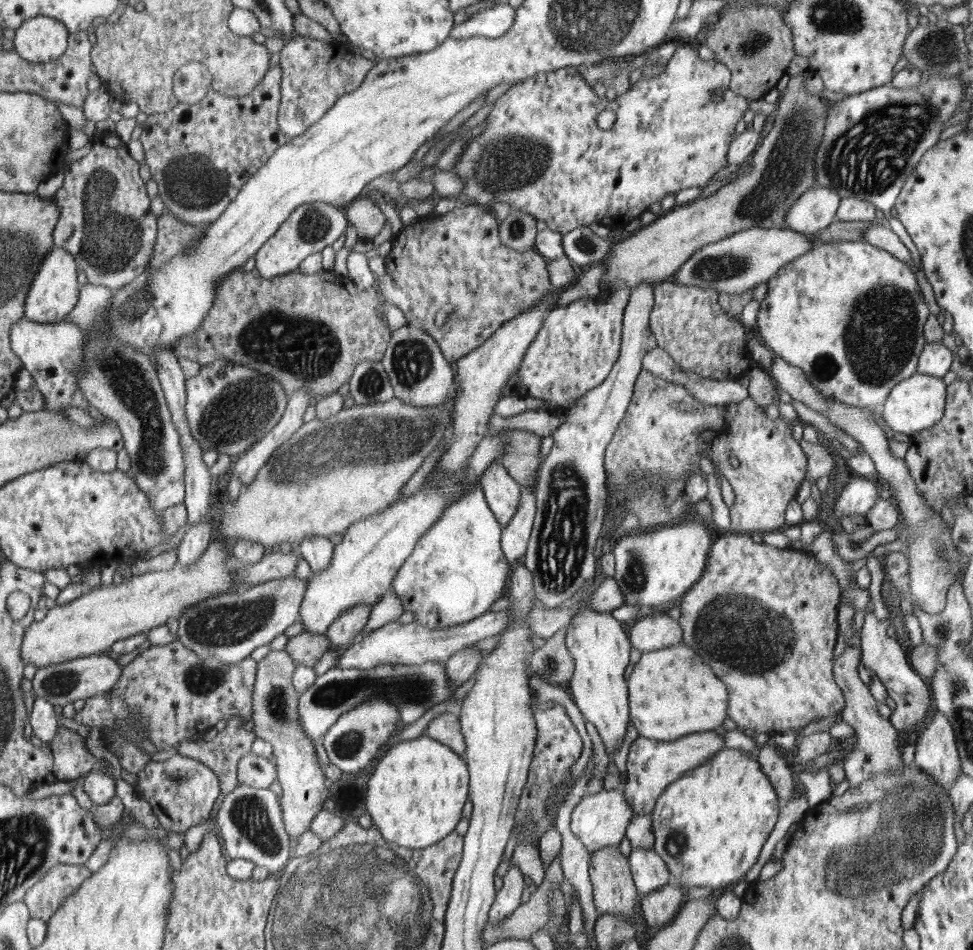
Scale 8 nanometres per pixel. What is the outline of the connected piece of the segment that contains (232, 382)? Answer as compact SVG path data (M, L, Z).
M216 360L213 364L202 366L200 372L185 381L186 404L184 413L190 427L192 437L198 441L202 450L215 450L220 454L241 455L254 443L258 443L283 418L282 412L289 402L287 390L280 386L280 382L271 377L247 368L246 365L232 365L231 361Z

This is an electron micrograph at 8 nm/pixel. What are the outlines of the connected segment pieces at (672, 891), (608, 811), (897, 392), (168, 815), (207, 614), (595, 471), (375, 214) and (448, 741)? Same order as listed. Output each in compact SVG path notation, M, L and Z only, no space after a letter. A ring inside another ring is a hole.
M668 883L666 887L660 887L658 891L641 897L641 911L645 924L654 928L668 925L679 913L684 892L685 889L676 888Z
M603 789L593 795L586 794L580 799L572 811L570 828L592 856L601 849L619 846L630 820L635 816L622 789Z
M915 373L911 378L900 381L890 390L880 415L882 420L886 422L886 426L893 432L913 435L936 425L940 421L945 411L946 396L947 384L943 379Z
M180 754L172 756L172 758L168 758L163 762L148 762L143 772L136 776L136 790L150 804L152 814L158 818L162 828L178 833L206 823L209 820L213 805L221 792L216 774L210 768L207 768L203 761L188 756L181 756Z
M293 573L283 579L274 578L188 606L179 618L177 641L198 653L203 660L214 656L222 664L232 666L250 657L256 648L270 645L276 636L300 620L300 607L307 594L308 582Z
M644 282L631 290L631 296L623 314L623 327L621 336L620 358L610 375L602 384L589 390L581 396L580 402L576 401L566 411L566 420L558 426L553 436L554 444L550 452L544 457L539 468L536 488L536 516L534 526L528 541L528 548L522 558L528 566L528 572L535 577L536 598L547 609L562 606L568 598L572 598L586 580L592 580L596 574L596 542L602 530L602 522L606 516L606 471L604 470L604 450L612 440L616 428L622 422L632 395L634 394L636 380L639 379L643 369L643 359L652 348L658 347L656 337L652 334L650 322L654 313L656 283Z
M357 198L348 205L347 213L360 239L374 241L384 228L388 228L388 212L370 198Z
M444 713L438 718L434 718L428 727L424 736L428 736L433 740L447 745L459 756L465 756L466 741L463 736L462 726L460 725L458 716L451 713Z

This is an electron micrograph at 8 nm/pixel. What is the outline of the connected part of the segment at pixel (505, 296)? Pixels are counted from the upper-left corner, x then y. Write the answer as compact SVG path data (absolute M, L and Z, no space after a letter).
M466 205L444 215L418 217L418 221L392 236L392 250L386 256L386 274L377 278L376 287L386 304L396 306L411 327L430 330L444 347L444 356L456 364L468 353L482 346L504 323L535 308L554 289L545 260L535 250L517 252L504 245L498 236L498 219L484 212L482 206Z

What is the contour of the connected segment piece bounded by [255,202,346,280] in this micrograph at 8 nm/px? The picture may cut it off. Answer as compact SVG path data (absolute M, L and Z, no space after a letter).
M326 202L302 203L302 206L292 211L290 218L282 227L260 248L256 256L256 268L259 276L272 280L289 273L297 272L300 264L308 256L322 253L322 250L338 240L346 230L346 218L340 210L328 206Z

